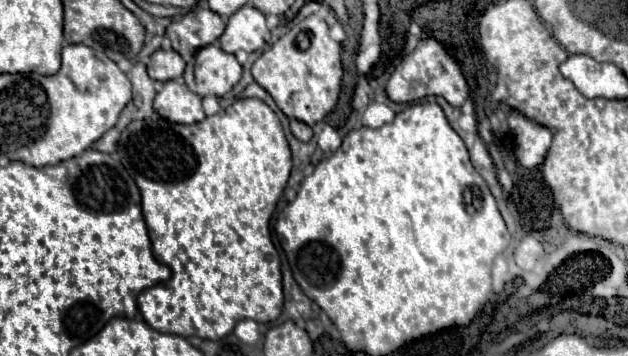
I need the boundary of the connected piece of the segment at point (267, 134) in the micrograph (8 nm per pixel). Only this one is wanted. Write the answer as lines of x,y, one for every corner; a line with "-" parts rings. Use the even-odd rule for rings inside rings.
241,98
235,100
231,106
219,110
213,116
207,116
205,120
197,122
197,124
175,124
163,118
151,118
151,120
133,120
123,132
121,138
117,142
117,156
121,160
121,164
127,168
129,176
135,180
135,184
141,190
141,208
143,208
143,216
147,222
147,230
149,230
149,238
153,244
153,256
161,262
167,264
171,268
171,278
167,282
155,284
147,290
143,290
137,298
139,304
139,312
143,314
145,322
165,334
177,334
177,336
199,336
205,340
219,340
223,336
227,336
233,326
239,320
251,318
255,322
271,322
275,318
279,318
281,314
281,306
283,306
283,286
281,286
281,270
279,270
279,254
271,242
271,232
269,232
269,220
275,212
277,200
283,194
283,188
287,184
289,172
291,172
291,150
289,144
285,140
283,128
279,124
279,118
275,116
275,112
259,98

